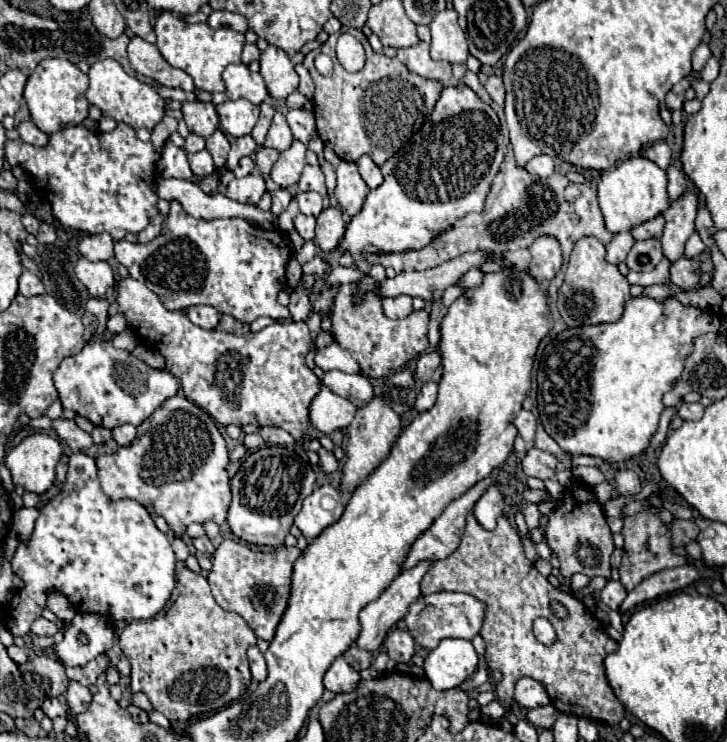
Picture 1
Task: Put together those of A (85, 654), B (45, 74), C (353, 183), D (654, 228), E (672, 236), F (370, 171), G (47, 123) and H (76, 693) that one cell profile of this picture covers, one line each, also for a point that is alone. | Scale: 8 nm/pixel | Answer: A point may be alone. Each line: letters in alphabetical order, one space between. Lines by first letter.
A
B G
C
D
E
F
H

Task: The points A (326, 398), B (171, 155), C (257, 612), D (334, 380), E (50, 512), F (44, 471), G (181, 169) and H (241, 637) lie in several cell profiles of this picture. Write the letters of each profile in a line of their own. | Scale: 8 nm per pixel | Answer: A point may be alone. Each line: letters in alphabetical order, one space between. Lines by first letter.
A
B G
C
D
E
F
H

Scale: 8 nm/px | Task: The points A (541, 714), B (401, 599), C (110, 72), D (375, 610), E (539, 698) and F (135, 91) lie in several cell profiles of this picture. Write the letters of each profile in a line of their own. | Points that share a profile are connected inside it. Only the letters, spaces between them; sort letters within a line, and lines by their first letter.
A
B D
C F
E

